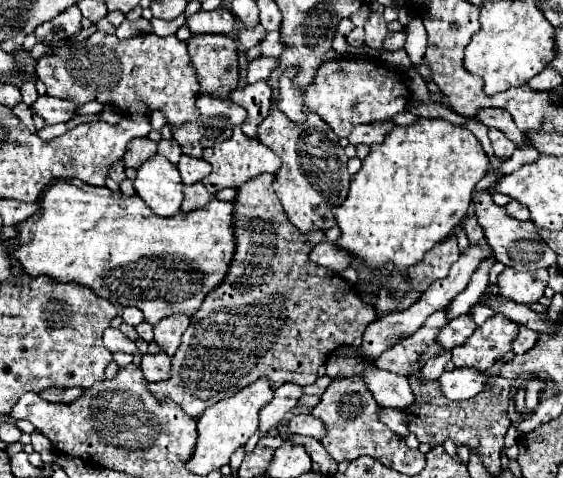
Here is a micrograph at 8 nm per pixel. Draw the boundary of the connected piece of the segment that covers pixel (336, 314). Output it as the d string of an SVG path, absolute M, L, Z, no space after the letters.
M265 173L237 189L237 199L233 201L237 251L229 273L221 287L213 289L201 309L191 317L191 325L183 333L181 345L171 363L173 377L169 381L149 383L149 389L157 399L171 397L189 417L201 417L207 407L231 397L261 375L269 375L271 387L275 389L283 383L297 383L301 387L315 383L317 369L331 357L331 353L343 345L359 347L367 325L375 321L373 305L365 303L341 275L309 261L311 249L325 239L325 233L317 231L303 235L293 229L271 187L273 181L275 175Z

